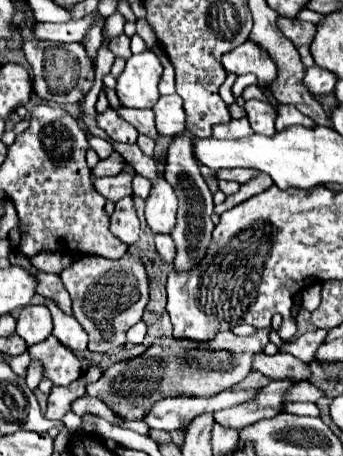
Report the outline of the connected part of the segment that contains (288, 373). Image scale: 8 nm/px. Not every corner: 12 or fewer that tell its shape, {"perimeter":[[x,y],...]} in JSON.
{"perimeter":[[256,353],[252,369],[272,377],[308,379],[310,371],[294,355]]}

